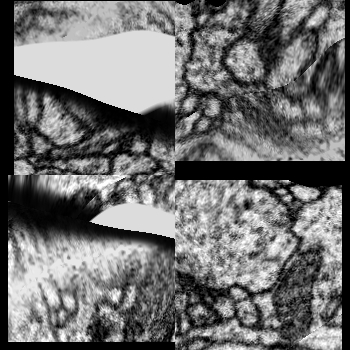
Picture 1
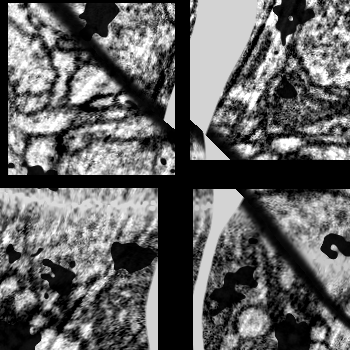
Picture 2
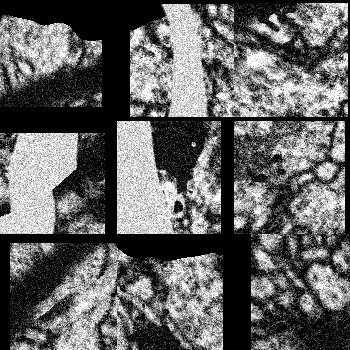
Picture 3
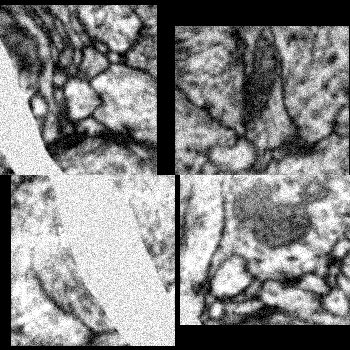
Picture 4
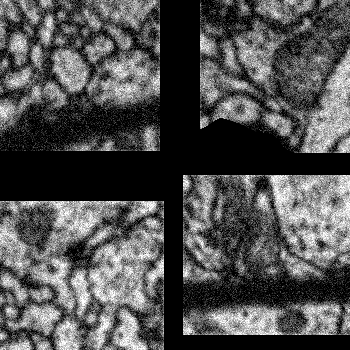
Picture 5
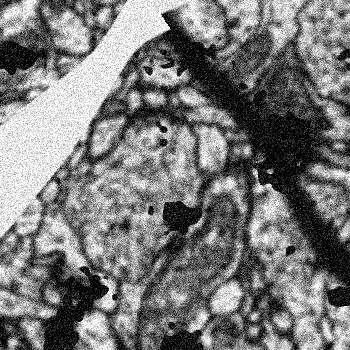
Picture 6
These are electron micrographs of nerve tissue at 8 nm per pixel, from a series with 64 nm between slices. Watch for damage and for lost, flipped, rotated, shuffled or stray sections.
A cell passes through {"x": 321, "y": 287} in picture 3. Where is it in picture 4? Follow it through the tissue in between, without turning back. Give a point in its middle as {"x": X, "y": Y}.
{"x": 81, "y": 101}

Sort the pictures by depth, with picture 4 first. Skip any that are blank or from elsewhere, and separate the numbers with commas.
4, 3, 5, 6, 2, 1

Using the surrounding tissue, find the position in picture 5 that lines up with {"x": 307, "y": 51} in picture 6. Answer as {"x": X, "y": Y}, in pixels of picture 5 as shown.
{"x": 281, "y": 211}

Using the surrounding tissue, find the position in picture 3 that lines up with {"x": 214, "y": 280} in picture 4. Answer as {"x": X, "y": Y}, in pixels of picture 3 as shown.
{"x": 116, "y": 301}

